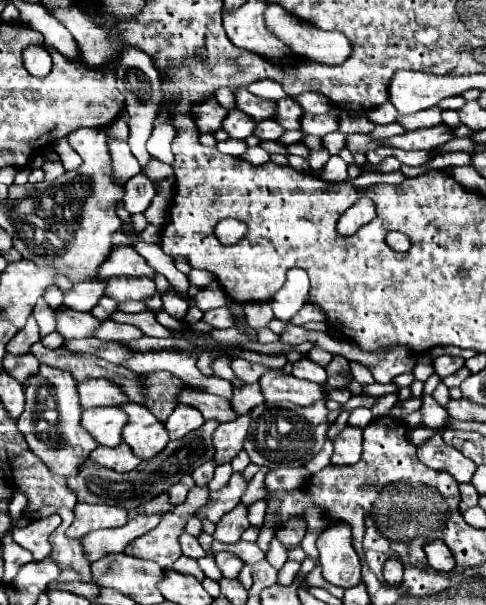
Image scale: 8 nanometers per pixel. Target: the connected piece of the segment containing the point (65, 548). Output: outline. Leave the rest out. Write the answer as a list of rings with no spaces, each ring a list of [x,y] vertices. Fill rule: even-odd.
[[[23,509],[23,515],[29,519],[41,519],[47,515],[57,513],[63,521],[53,533],[53,559],[63,567],[63,573],[59,581],[89,581],[91,579],[91,563],[85,557],[85,549],[81,545],[81,539],[71,539],[65,535],[65,529],[73,521],[71,509],[41,509],[41,513],[29,513],[29,509]]]

